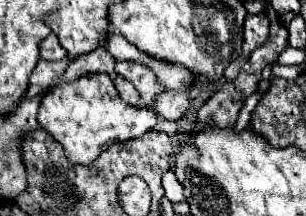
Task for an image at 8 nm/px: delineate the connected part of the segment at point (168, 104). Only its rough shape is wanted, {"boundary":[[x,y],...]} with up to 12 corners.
{"boundary":[[190,92],[165,93],[154,104],[164,120],[180,120],[190,108]]}

